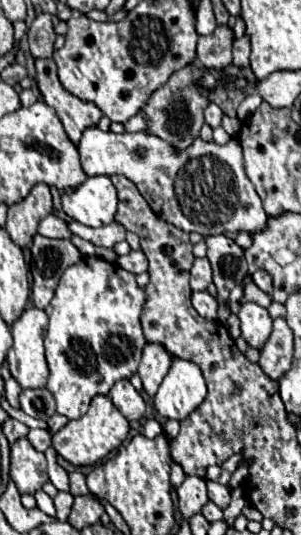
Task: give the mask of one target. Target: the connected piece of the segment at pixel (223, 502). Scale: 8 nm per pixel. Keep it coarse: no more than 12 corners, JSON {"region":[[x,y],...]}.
{"region":[[205,479],[207,495],[221,509],[229,505],[229,489]]}

